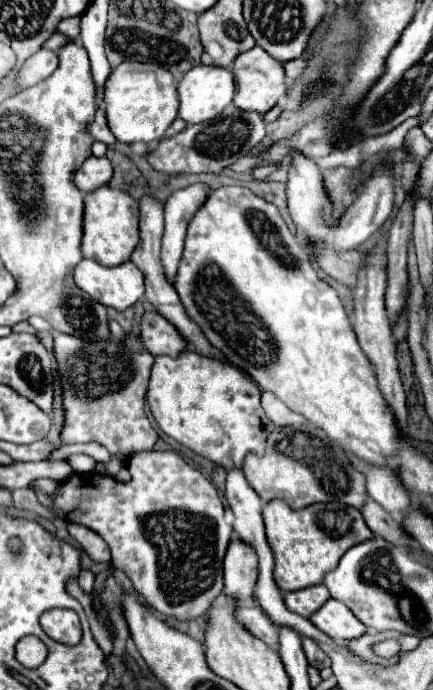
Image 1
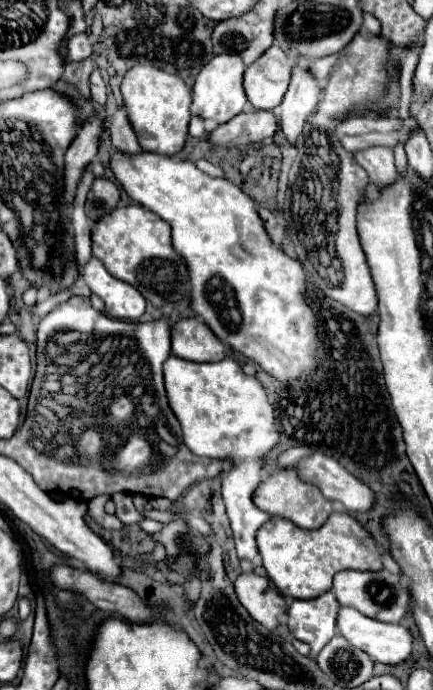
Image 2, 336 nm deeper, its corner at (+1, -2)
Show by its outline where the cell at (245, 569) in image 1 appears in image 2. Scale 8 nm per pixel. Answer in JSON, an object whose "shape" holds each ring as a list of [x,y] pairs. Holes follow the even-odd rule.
{"shape":[[[242,573],[234,587],[240,603],[258,623],[262,623],[266,629],[278,627],[278,615],[286,613],[286,601],[276,589],[272,591],[266,577],[256,573]]]}

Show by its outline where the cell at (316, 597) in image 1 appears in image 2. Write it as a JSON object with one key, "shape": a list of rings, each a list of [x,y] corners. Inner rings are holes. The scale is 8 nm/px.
{"shape":[[[332,591],[312,599],[312,601],[294,601],[288,609],[288,627],[292,635],[298,635],[300,641],[310,645],[310,657],[316,659],[318,651],[332,639],[336,633],[338,601]]]}

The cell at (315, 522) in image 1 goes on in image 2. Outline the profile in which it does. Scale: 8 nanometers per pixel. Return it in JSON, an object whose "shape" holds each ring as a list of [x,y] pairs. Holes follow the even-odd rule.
{"shape":[[[332,513],[330,519],[316,531],[306,531],[296,527],[288,519],[272,517],[260,527],[256,541],[268,577],[284,597],[316,599],[318,595],[330,591],[332,577],[338,571],[382,569],[380,553],[372,535],[368,535],[348,513]]]}

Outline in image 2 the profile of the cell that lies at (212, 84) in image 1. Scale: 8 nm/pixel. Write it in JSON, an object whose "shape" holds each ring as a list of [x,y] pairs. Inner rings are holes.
{"shape":[[[230,53],[214,55],[214,59],[206,63],[206,67],[202,67],[202,71],[196,77],[196,83],[192,89],[192,99],[194,99],[192,115],[198,115],[202,119],[214,119],[218,123],[226,123],[232,117],[236,117],[246,107],[246,95],[242,89],[244,71],[246,67],[240,55],[230,55]]]}

